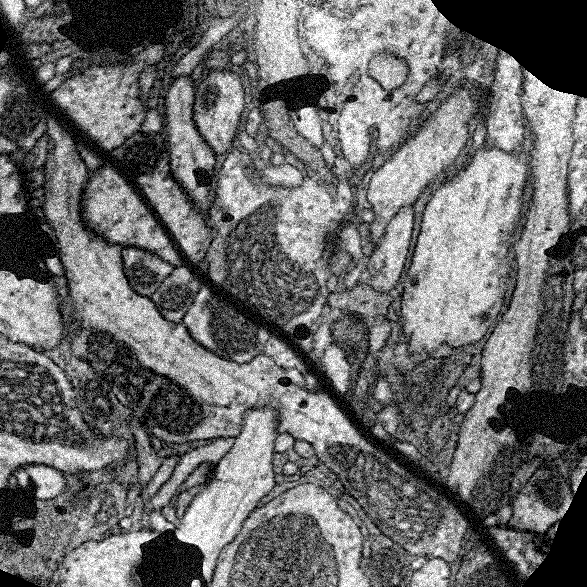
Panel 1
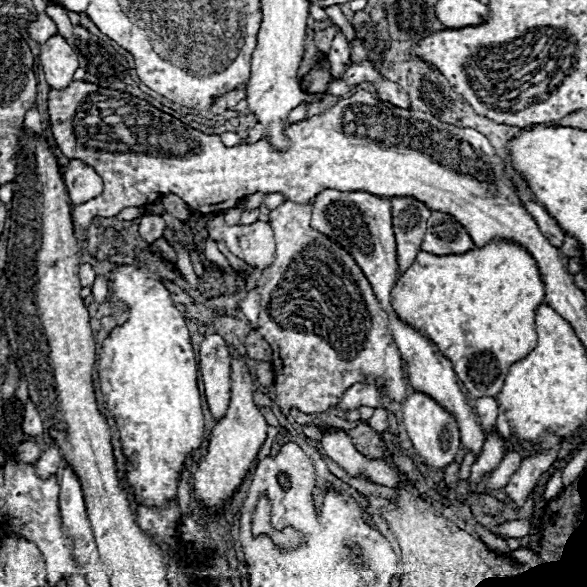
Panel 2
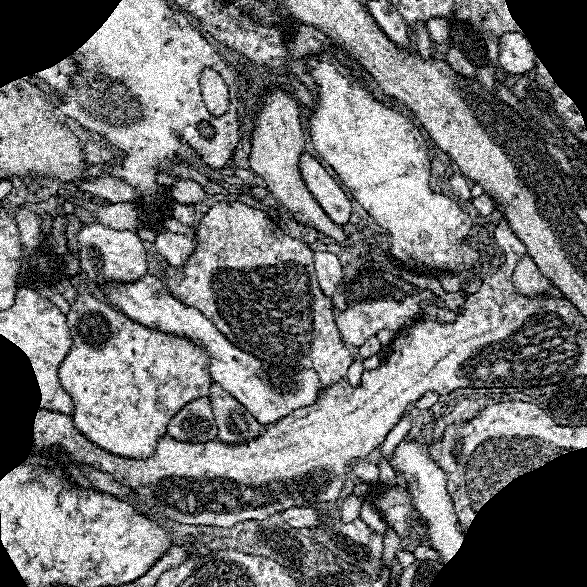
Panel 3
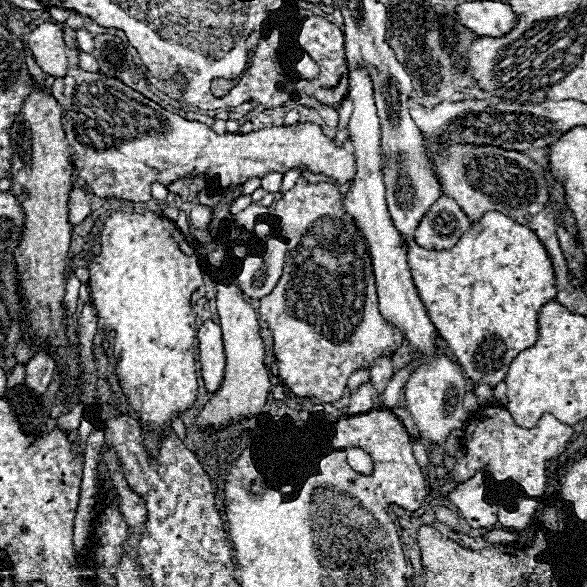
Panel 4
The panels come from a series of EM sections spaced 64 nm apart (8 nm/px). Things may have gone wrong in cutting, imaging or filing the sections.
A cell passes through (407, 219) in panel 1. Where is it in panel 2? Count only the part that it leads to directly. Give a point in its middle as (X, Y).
(215, 354)

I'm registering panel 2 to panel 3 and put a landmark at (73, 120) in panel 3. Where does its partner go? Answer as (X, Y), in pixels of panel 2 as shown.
(396, 554)

